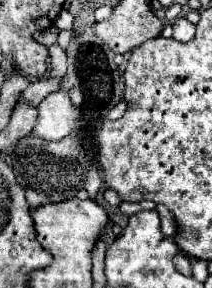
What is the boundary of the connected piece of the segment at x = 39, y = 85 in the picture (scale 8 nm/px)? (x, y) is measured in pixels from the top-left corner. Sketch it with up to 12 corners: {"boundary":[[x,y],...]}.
{"boundary":[[61,80],[33,82],[17,100],[37,106],[47,94],[57,90]]}

